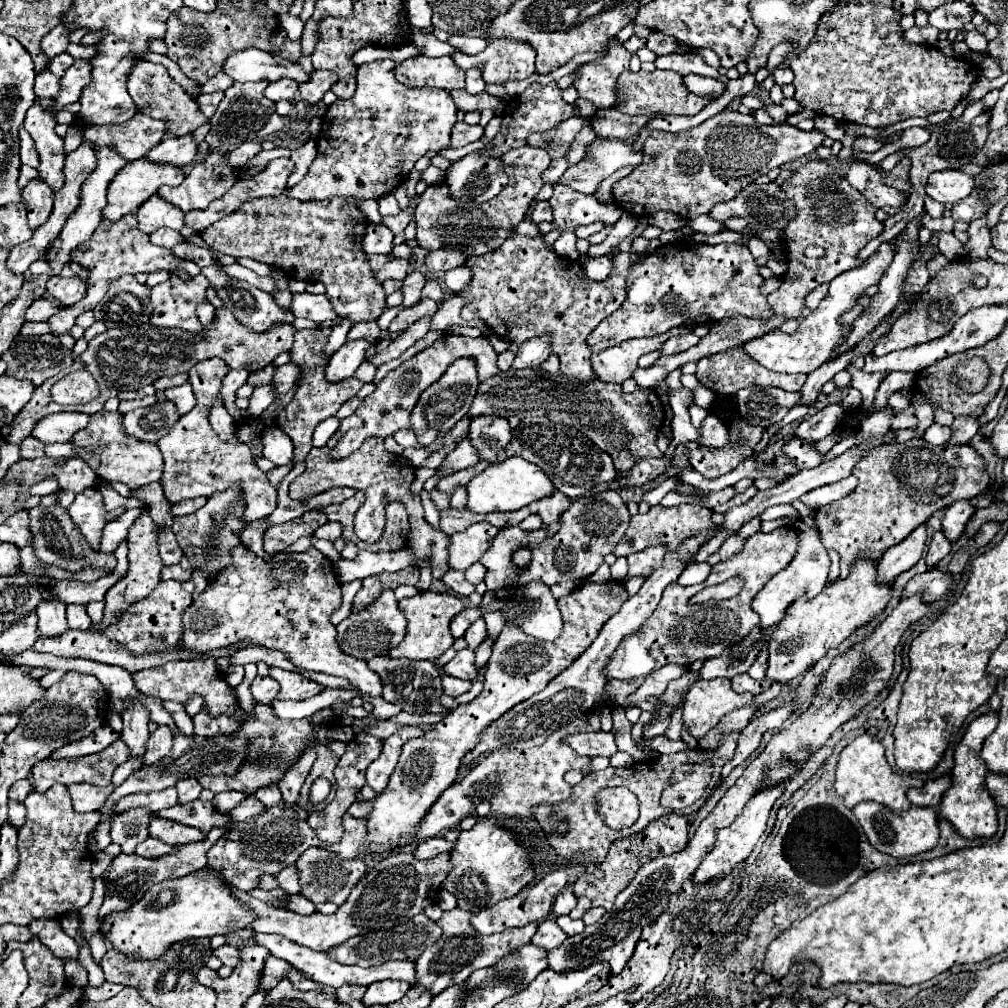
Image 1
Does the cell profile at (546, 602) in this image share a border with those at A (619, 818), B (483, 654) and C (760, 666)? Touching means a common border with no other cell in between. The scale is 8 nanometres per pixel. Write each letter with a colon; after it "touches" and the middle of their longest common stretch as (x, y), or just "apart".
A: apart
B: apart
C: apart

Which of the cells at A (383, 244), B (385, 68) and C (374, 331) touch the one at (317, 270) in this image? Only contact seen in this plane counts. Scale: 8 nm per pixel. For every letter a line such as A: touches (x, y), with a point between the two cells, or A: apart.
A: touches (362, 239)
B: touches (321, 200)
C: touches (363, 321)

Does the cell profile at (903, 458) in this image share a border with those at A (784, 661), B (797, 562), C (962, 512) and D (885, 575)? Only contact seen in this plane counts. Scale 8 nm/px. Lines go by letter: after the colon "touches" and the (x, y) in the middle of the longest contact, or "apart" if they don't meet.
A: touches (856, 562)
B: touches (821, 540)
C: touches (959, 500)
D: touches (900, 541)

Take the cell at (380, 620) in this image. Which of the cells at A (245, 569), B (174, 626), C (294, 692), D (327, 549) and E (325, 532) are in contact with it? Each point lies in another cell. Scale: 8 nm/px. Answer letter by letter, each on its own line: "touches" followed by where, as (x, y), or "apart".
A: touches (343, 650)
B: apart
C: apart
D: apart
E: apart

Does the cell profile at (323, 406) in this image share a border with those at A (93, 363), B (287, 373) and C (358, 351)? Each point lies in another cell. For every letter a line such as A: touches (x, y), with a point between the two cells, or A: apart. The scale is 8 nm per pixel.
A: touches (293, 341)
B: touches (299, 365)
C: touches (329, 380)

